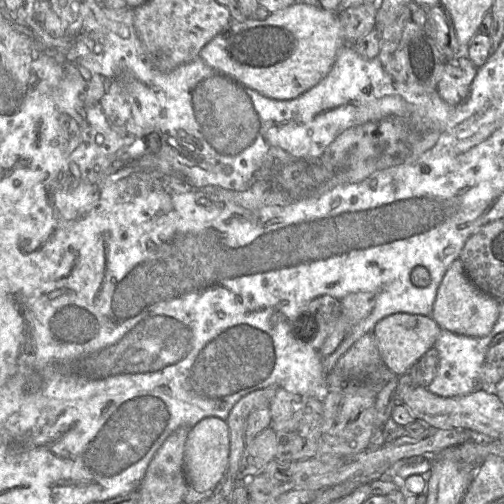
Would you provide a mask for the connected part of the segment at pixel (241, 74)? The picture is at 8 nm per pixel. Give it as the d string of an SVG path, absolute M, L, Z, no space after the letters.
M295 2L264 20L232 20L202 48L199 57L267 97L290 100L318 85L346 44L339 15L320 6Z

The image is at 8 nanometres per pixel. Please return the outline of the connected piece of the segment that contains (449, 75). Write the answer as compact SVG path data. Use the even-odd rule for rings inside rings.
M465 53L447 60L438 83L438 93L443 101L453 106L465 102L469 97L477 69Z

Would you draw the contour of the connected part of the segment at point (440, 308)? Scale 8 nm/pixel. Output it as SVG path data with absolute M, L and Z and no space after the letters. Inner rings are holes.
M458 258L451 263L439 285L431 317L444 331L468 337L483 337L497 321L500 302L472 283Z

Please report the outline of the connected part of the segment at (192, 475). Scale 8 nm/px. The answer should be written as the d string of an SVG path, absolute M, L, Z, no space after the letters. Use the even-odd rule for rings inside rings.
M207 417L192 427L185 450L185 475L187 482L200 493L214 489L222 483L229 462L230 434L226 421Z

